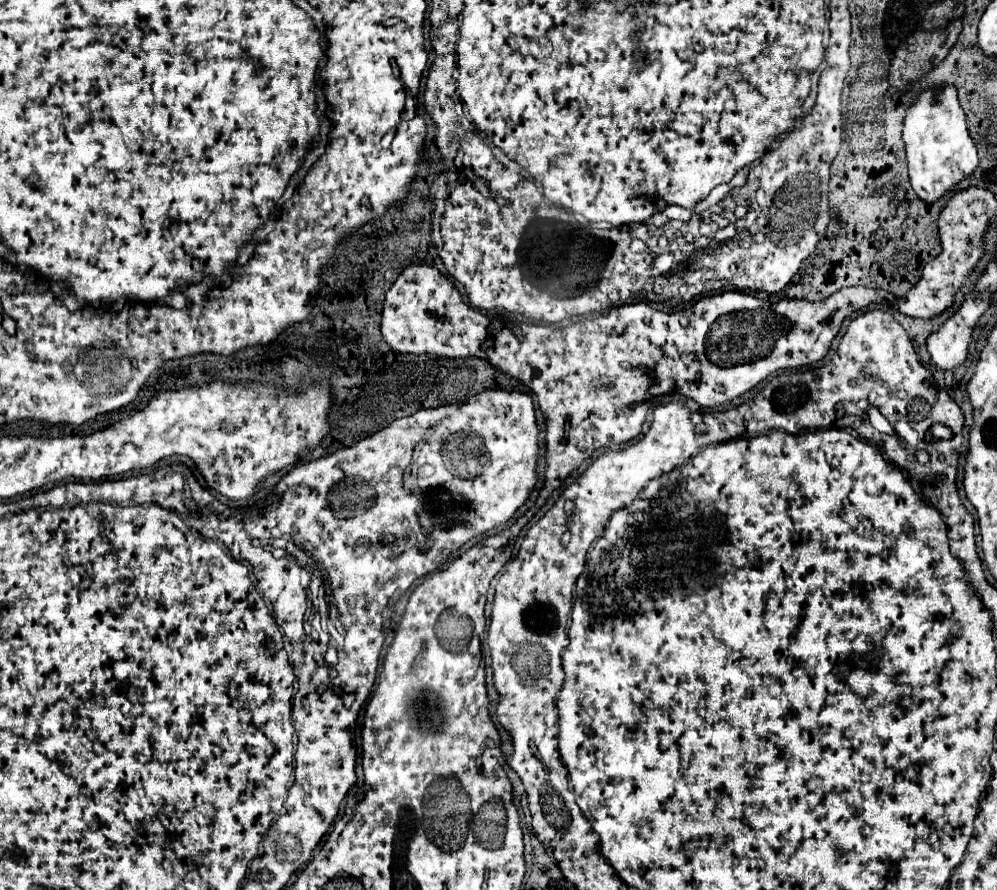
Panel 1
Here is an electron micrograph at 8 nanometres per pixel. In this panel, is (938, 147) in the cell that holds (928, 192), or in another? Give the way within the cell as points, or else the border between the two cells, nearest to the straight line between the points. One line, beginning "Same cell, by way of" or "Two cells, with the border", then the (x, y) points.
Same cell, by way of (929, 187)

